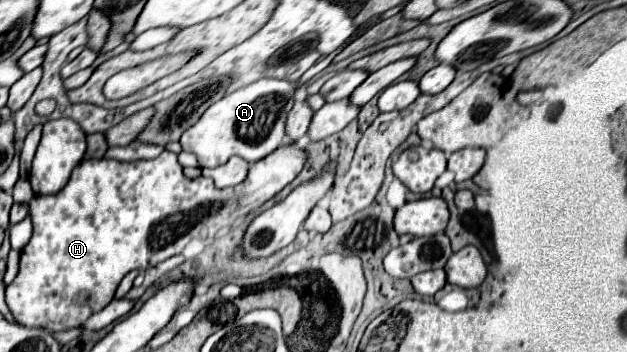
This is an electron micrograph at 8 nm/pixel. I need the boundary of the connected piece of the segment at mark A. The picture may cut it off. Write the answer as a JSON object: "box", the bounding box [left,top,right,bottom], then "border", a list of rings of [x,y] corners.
{"box":[182,78,298,168],"border":[[[262,78],[232,94],[226,94],[212,108],[208,108],[192,128],[182,134],[182,148],[196,154],[202,168],[220,166],[228,162],[230,156],[240,156],[250,164],[262,160],[284,142],[286,116],[294,106],[296,88],[298,82]]]}

